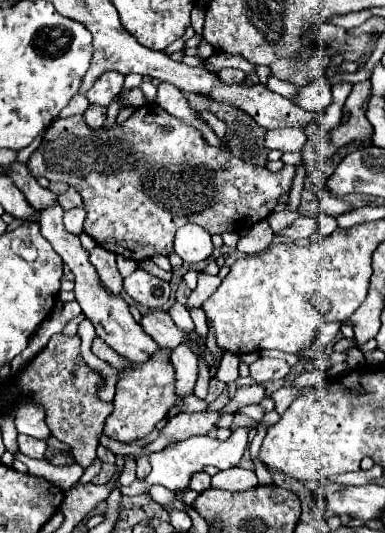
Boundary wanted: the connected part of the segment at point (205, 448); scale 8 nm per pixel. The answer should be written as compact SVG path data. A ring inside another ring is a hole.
M239 428L225 442L219 442L217 438L211 438L208 435L191 436L191 438L183 440L183 442L177 442L173 446L163 448L161 452L149 454L149 464L152 466L149 475L143 480L136 479L130 486L122 486L121 494L128 496L140 495L149 492L151 486L156 484L163 484L173 494L179 494L179 492L189 488L191 476L201 472L209 464L213 464L219 470L233 468L233 466L239 464L239 460L243 456L243 450L247 446L247 432L249 432L249 428Z

